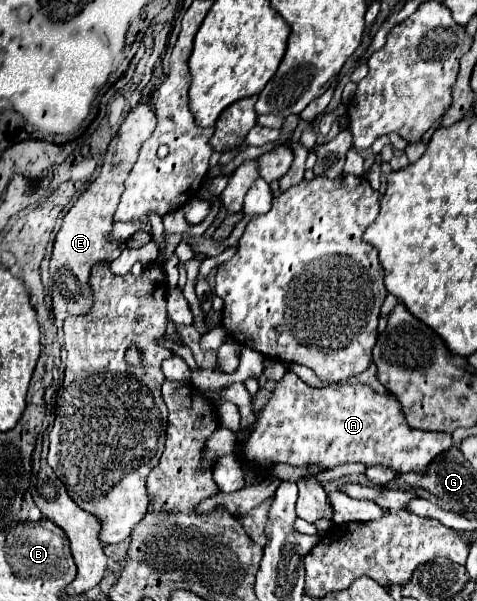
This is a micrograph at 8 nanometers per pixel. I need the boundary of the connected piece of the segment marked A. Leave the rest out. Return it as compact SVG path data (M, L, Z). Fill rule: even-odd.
M293 371L283 377L269 403L257 413L255 429L243 445L243 463L267 471L275 463L307 465L319 463L333 469L341 463L387 465L401 473L423 471L435 455L449 449L449 433L411 429L395 395L375 393L369 385L333 383L325 389L305 385Z

